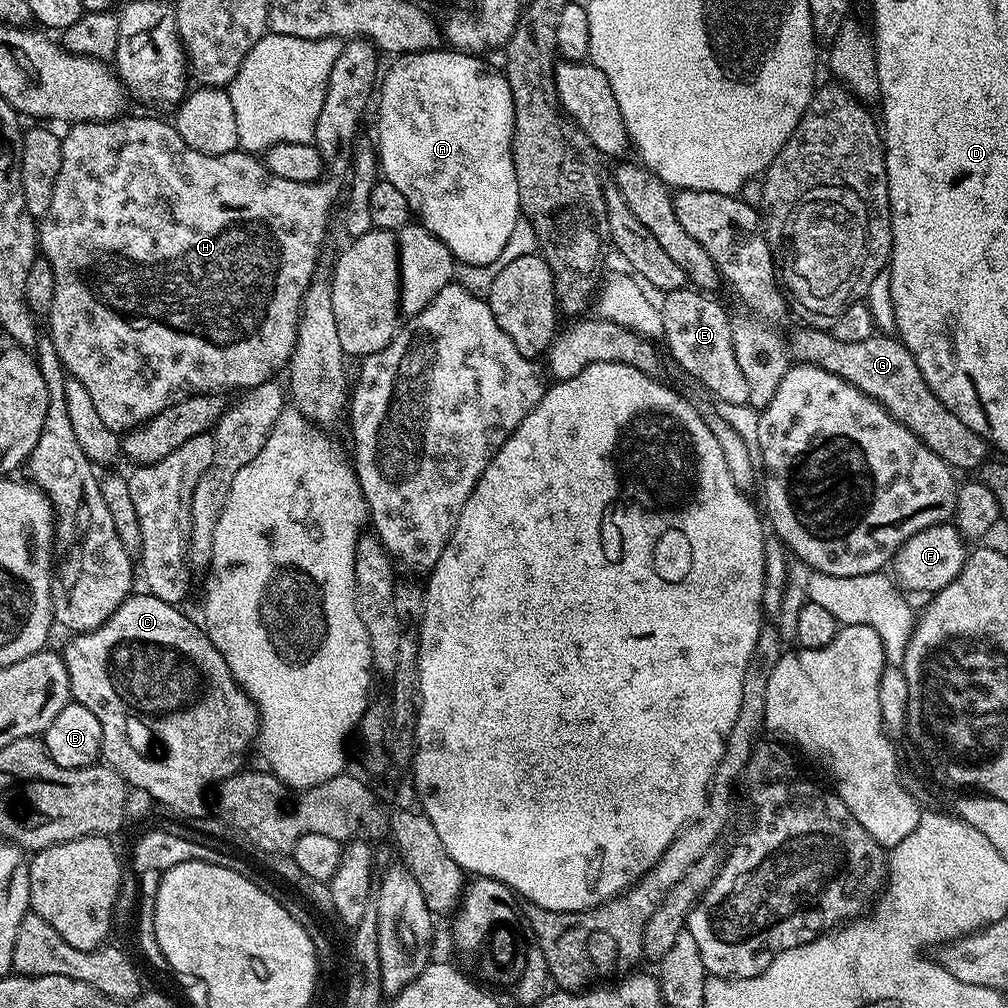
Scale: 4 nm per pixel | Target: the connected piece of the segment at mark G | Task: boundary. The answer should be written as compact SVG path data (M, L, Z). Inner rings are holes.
M796 328L790 335L790 356L793 361L801 364L813 364L822 370L830 370L830 374L838 374L846 382L850 382L862 394L874 398L883 406L890 415L902 426L906 426L919 440L923 442L938 458L947 462L949 468L959 470L959 468L979 469L985 461L989 459L990 445L987 440L983 440L962 418L958 418L930 390L930 386L922 378L922 370L918 370L918 362L914 362L914 354L906 350L906 346L900 339L892 334L874 334L862 342L838 342L838 338L832 336L831 331L820 328Z

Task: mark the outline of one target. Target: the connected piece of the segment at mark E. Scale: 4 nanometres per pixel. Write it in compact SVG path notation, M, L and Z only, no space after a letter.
M685 286L673 292L663 293L659 301L662 318L663 343L668 343L668 352L676 359L676 364L688 376L693 376L708 392L713 392L715 399L722 402L747 404L750 398L750 386L738 366L738 358L734 358L734 338L732 337L732 316L718 301L715 295L692 286Z

